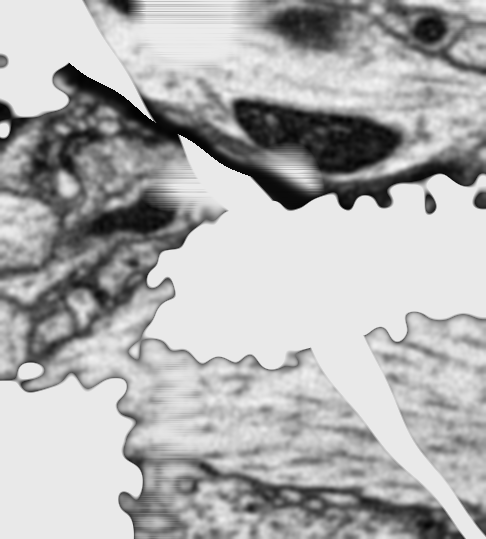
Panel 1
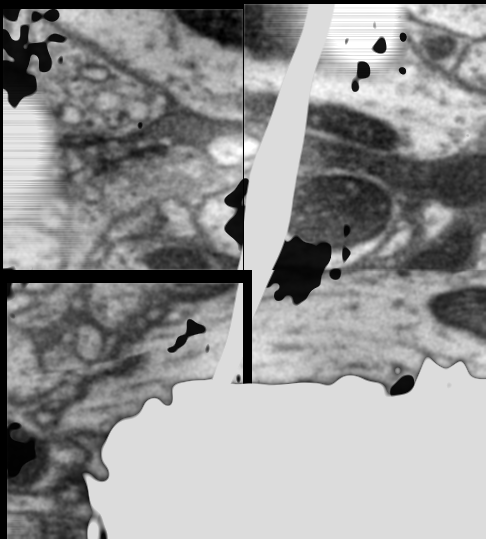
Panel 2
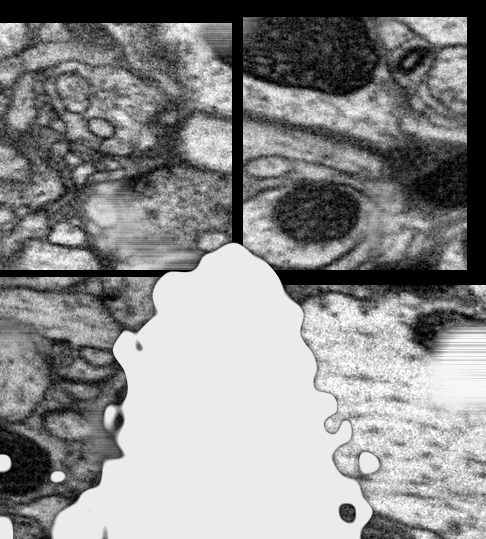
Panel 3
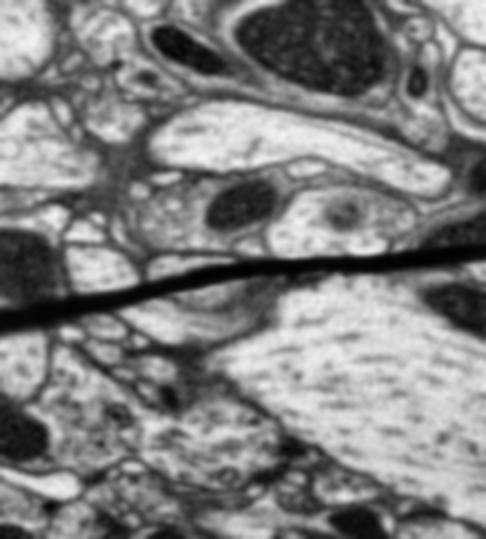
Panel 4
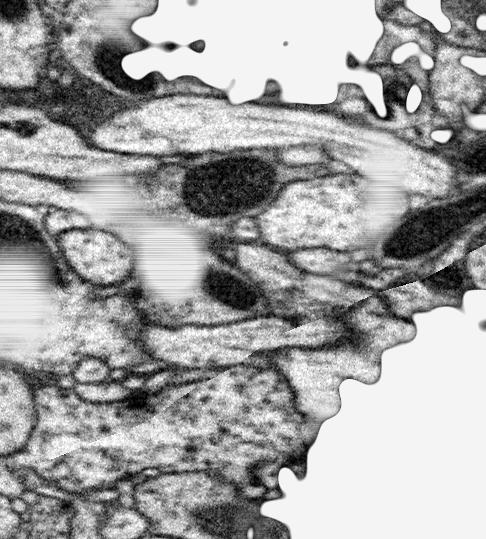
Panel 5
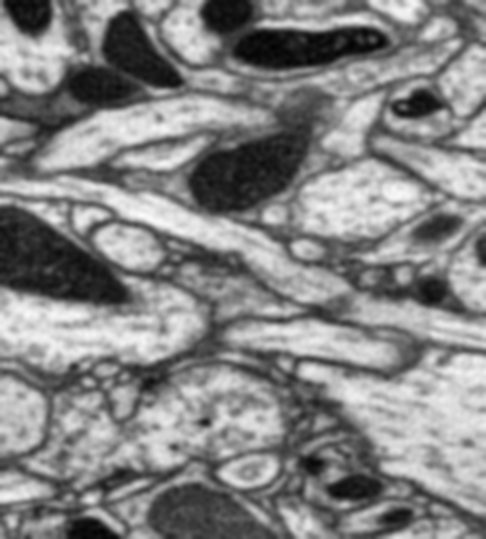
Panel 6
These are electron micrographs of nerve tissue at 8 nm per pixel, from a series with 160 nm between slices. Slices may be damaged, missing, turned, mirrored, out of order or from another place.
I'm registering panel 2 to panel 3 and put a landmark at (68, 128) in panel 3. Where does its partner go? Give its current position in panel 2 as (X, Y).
(56, 113)

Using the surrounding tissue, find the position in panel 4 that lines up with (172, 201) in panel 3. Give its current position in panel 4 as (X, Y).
(187, 205)

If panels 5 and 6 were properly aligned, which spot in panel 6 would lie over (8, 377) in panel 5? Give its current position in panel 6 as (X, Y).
(25, 369)

